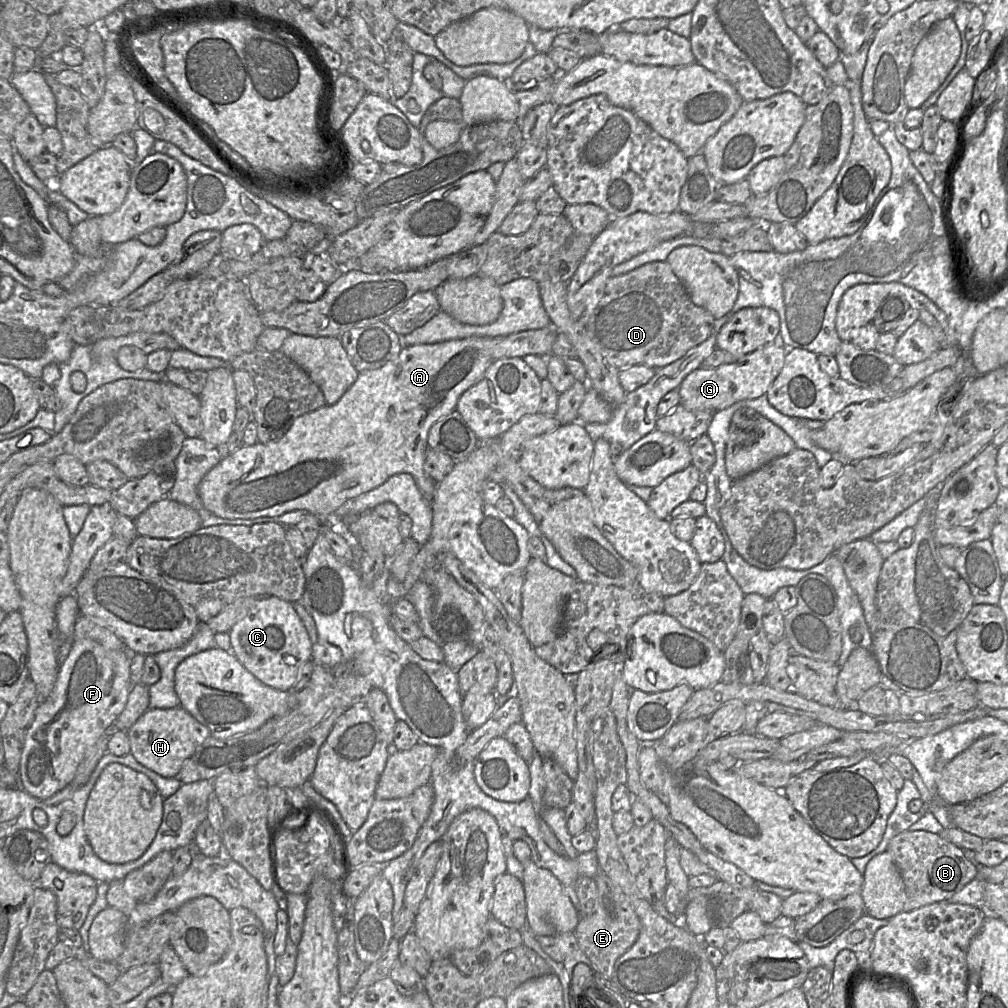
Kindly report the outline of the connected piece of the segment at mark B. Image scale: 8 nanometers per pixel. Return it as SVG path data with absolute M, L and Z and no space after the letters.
M922 830L900 832L890 840L886 851L891 855L904 883L906 900L903 911L905 912L916 910L931 903L949 900L978 875L977 866L965 856L963 849L931 832Z

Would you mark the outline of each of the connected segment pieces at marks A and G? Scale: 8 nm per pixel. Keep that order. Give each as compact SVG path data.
M469 337L469 338L462 338L462 339L438 342L435 344L418 344L418 345L412 345L412 346L404 346L403 349L400 351L400 353L395 358L391 359L383 366L373 369L373 370L367 370L367 371L360 372L356 381L351 385L351 387L342 395L342 397L335 404L333 404L333 405L326 404L319 409L316 409L312 412L306 413L306 414L298 417L293 422L293 424L290 426L288 431L279 440L265 443L265 444L257 442L255 445L252 445L252 446L243 445L239 450L235 451L234 453L224 456L221 459L221 461L204 476L204 478L202 479L202 481L199 484L198 494L203 503L203 506L205 507L205 509L207 509L209 512L213 513L214 515L221 517L221 518L227 518L227 519L254 519L254 518L259 518L259 517L274 517L274 516L280 516L286 512L290 512L290 511L294 511L294 510L304 510L307 513L316 515L320 519L326 519L331 514L333 514L340 506L342 506L347 500L357 497L363 493L366 493L366 492L380 486L388 478L390 478L391 476L393 476L395 474L409 473L413 476L415 483L416 483L417 487L419 488L423 497L431 503L431 507L432 507L432 501L434 498L437 483L431 478L431 476L424 469L425 453L426 453L426 450L428 449L428 444L427 444L428 433L434 423L439 421L444 416L450 414L452 411L456 410L457 403L458 403L460 396L467 389L469 389L473 385L477 384L483 378L485 371L490 366L490 364L493 362L493 360L482 349L482 339L483 338L494 338L494 337Z
M780 335L774 342L760 347L732 363L714 368L700 367L689 373L678 387L680 404L692 411L720 411L742 400L758 398L766 394L780 373L788 349L784 347Z

